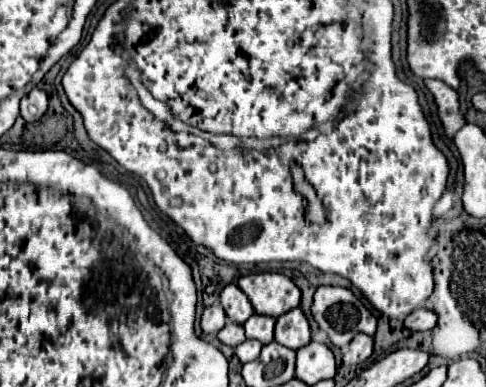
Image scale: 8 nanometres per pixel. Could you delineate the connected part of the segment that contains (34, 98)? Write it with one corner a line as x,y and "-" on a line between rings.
33,88
21,100
21,116
25,122
37,122
47,112
47,94
39,88

